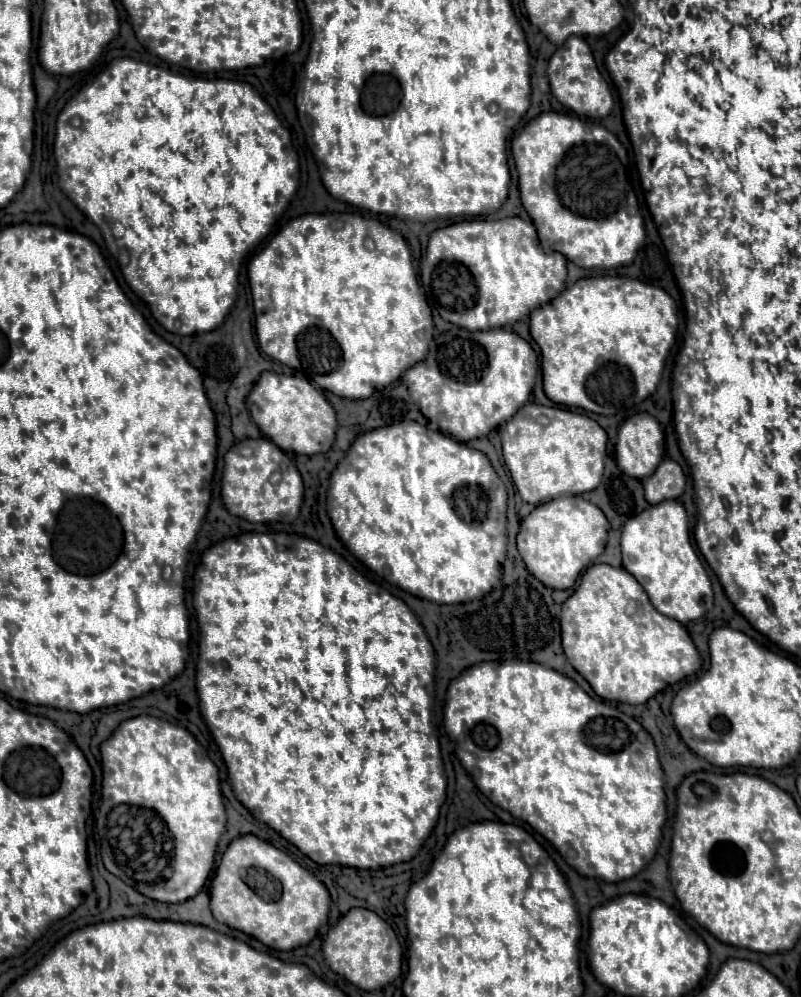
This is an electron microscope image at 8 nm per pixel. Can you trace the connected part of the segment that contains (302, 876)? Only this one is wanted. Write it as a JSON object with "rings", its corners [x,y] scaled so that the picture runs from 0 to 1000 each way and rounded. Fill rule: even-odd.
{"rings":[[[301,838],[286,846],[271,870],[271,878],[263,884],[261,908],[266,920],[346,954],[363,954],[383,948],[408,924],[411,906],[411,894],[391,876],[318,838]]]}

